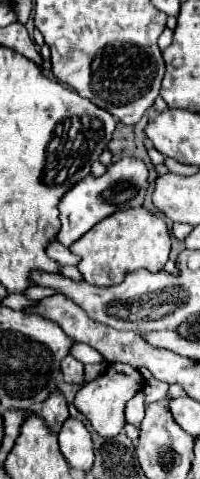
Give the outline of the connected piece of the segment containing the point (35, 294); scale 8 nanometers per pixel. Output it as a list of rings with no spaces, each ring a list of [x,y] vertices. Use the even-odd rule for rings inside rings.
[[[32,286],[24,292],[25,297],[36,301],[44,299],[44,297],[49,297],[55,294],[60,294],[60,292],[54,289],[40,287],[40,286]]]

